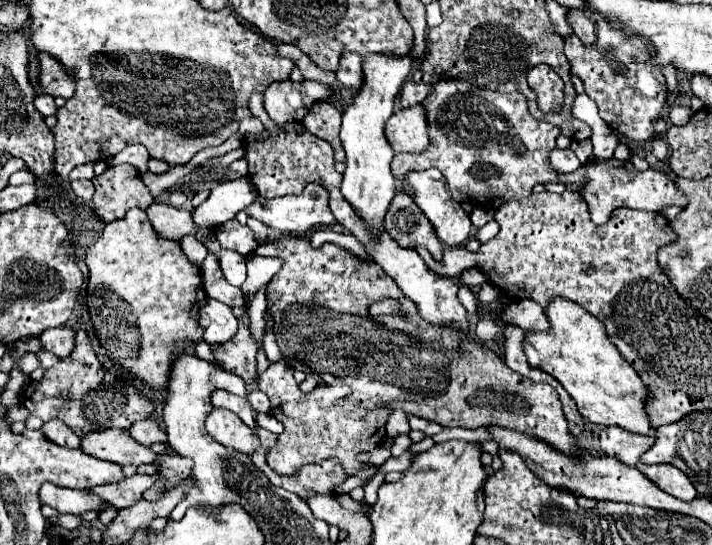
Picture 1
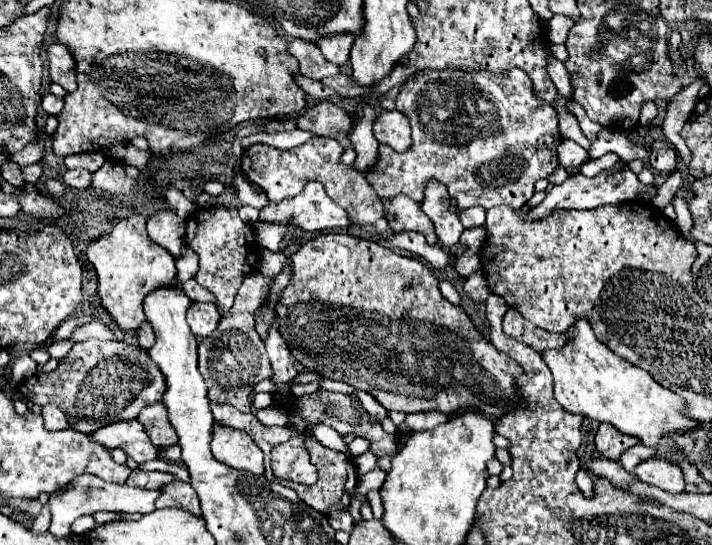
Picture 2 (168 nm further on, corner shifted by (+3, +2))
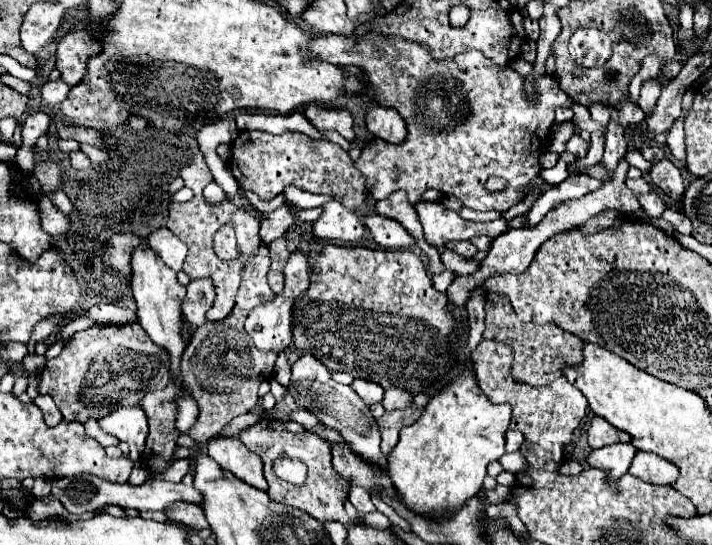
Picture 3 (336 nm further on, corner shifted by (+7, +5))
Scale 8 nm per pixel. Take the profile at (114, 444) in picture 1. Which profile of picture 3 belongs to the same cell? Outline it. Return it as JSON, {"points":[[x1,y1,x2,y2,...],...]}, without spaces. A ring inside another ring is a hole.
{"points":[[140,406,116,408,108,416,100,418,100,428,130,446,130,458,140,460,144,440,148,434,148,420]]}

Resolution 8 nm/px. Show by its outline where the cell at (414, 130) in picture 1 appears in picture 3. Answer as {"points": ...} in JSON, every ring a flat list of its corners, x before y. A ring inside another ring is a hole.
{"points":[[372,106,366,114,366,126,376,138,392,144,400,144,406,138,406,124,402,116,392,108]]}

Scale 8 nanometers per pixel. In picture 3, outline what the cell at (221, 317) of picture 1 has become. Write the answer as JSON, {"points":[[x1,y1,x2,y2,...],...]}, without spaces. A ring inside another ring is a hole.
{"points":[[198,278,190,280,186,290,186,298,182,300,182,316,192,326,202,326,206,322,206,312,216,298,214,284,210,278]]}

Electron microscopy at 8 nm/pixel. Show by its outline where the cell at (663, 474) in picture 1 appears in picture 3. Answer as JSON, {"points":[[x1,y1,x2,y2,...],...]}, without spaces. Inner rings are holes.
{"points":[[640,450,636,452,628,472,650,484,672,484,678,478,678,468,672,462]]}

